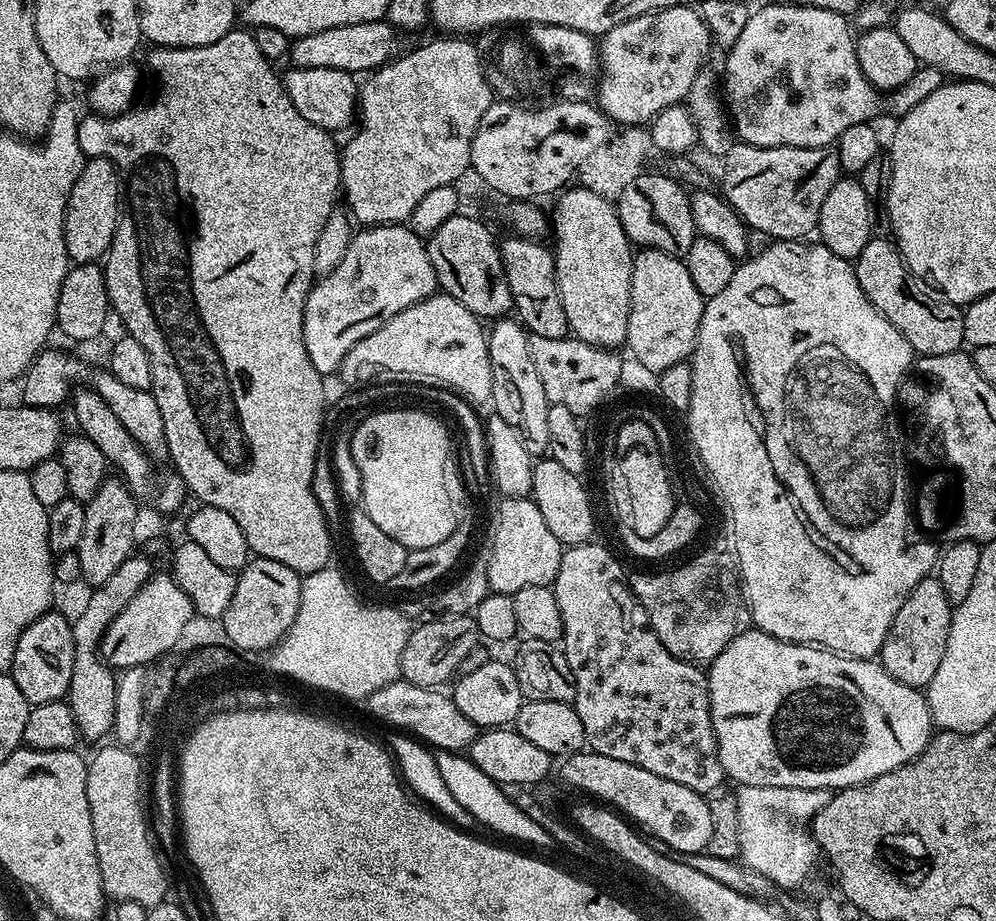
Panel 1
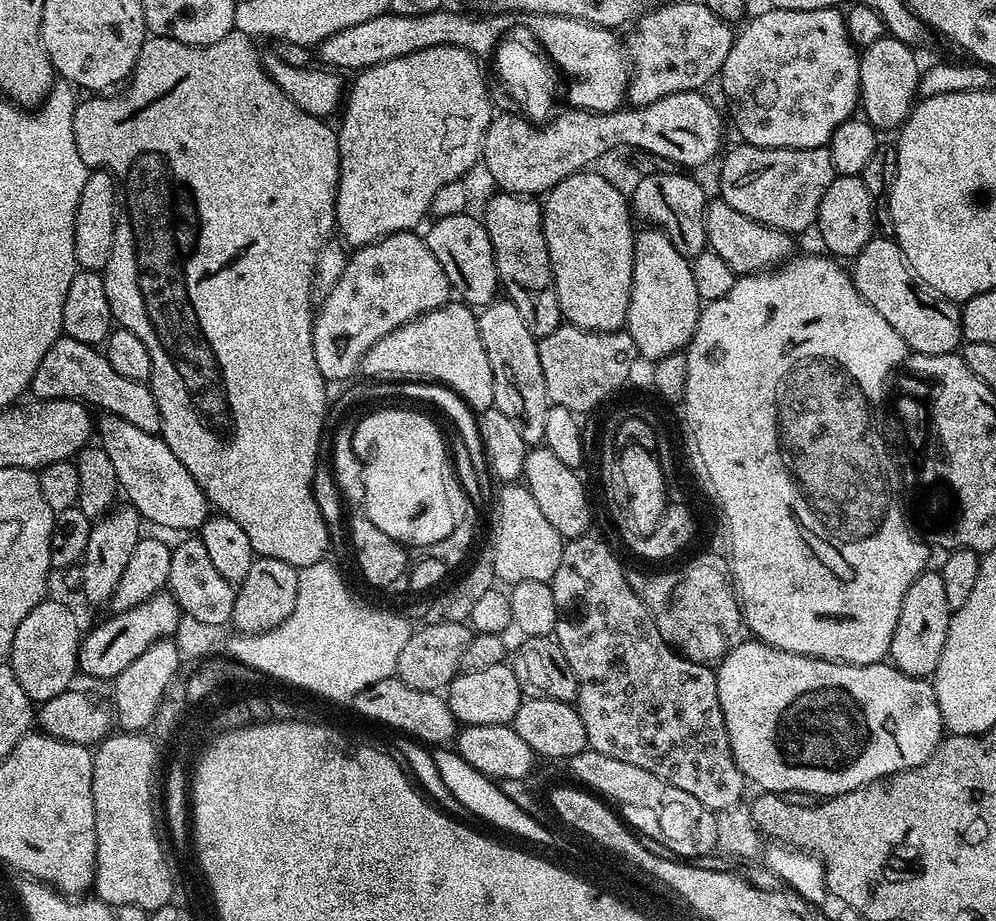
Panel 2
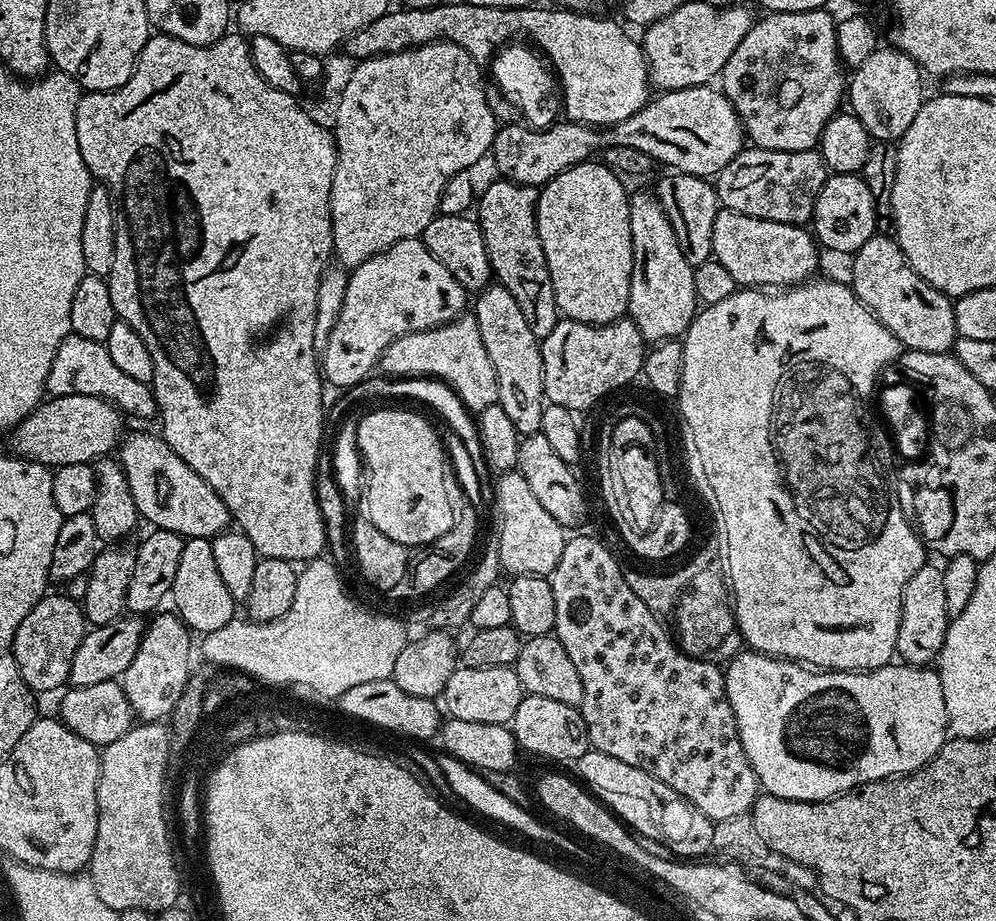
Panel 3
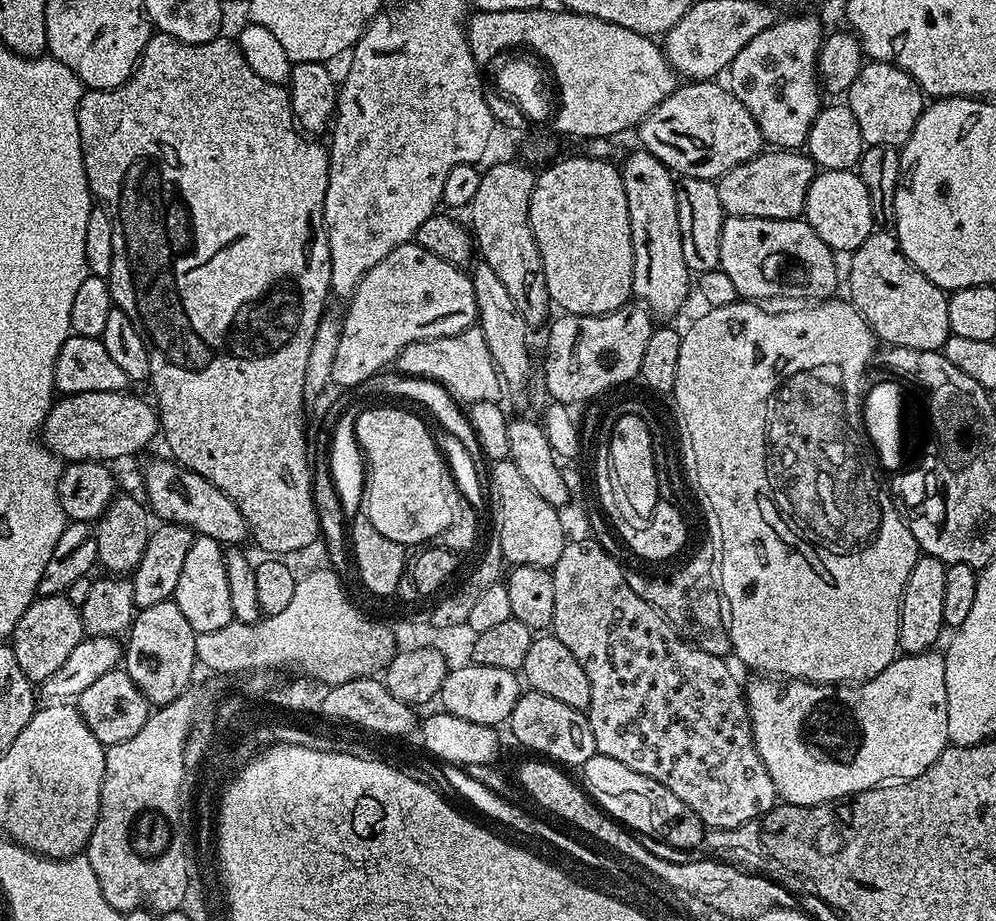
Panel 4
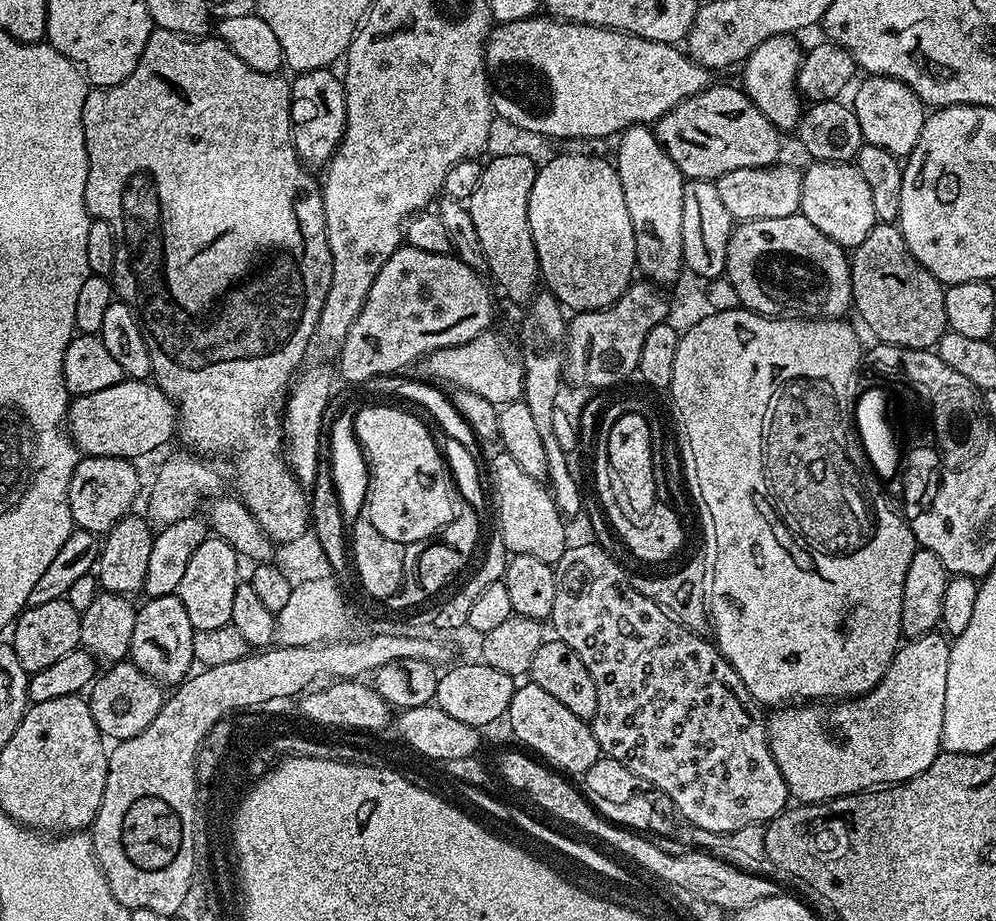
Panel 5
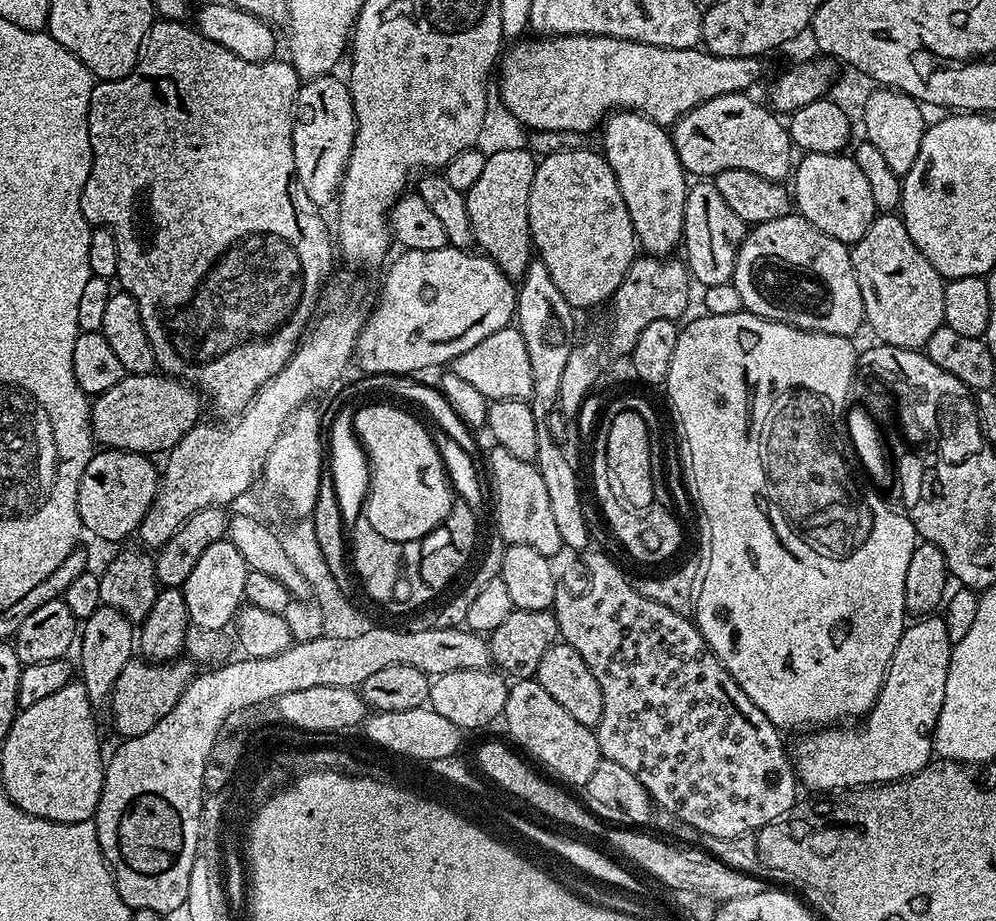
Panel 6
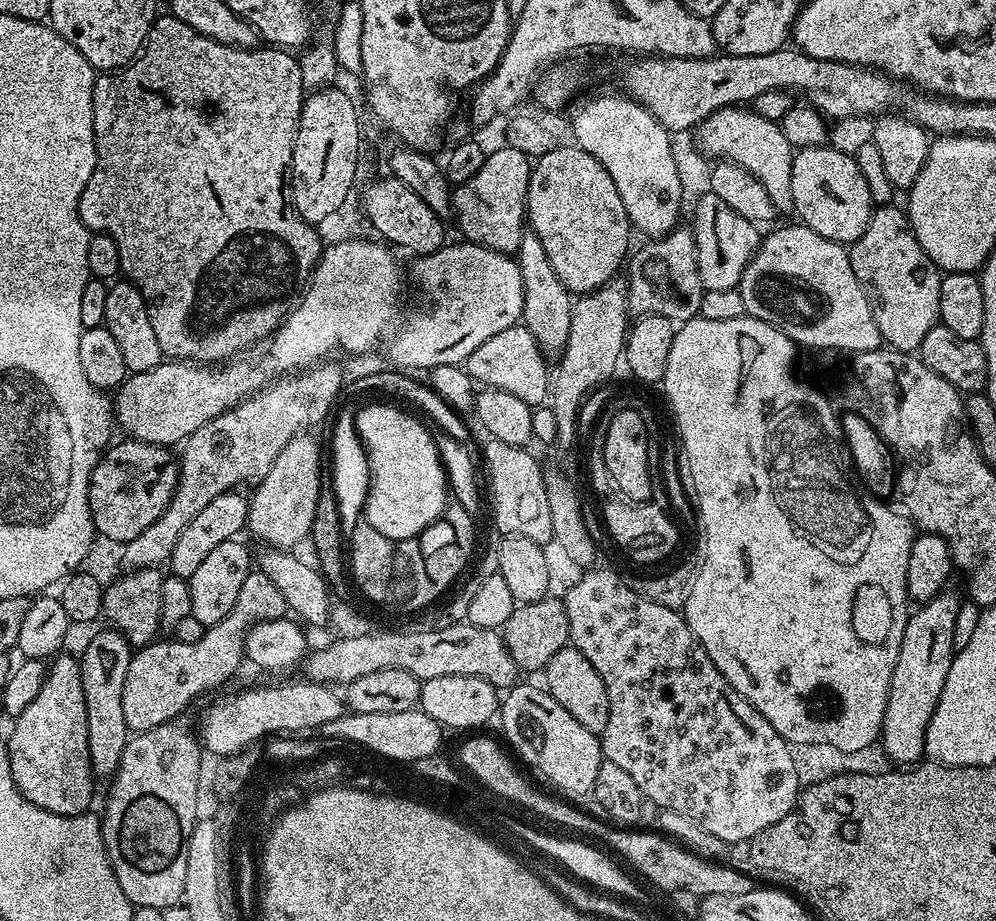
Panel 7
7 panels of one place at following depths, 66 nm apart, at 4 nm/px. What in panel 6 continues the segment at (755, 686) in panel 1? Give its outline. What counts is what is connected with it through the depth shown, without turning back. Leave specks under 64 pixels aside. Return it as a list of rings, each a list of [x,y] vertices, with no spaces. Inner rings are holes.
[[[928,614],[912,623],[900,635],[894,658],[884,675],[884,684],[866,717],[868,728],[825,726],[801,735],[804,737],[796,744],[796,754],[794,750],[794,767],[803,787],[805,784],[813,788],[816,794],[832,794],[837,790],[891,784],[893,780],[903,780],[905,776],[914,775],[933,759],[936,723],[946,698],[946,674],[950,670],[953,645],[950,634],[946,634],[946,622],[939,615]]]

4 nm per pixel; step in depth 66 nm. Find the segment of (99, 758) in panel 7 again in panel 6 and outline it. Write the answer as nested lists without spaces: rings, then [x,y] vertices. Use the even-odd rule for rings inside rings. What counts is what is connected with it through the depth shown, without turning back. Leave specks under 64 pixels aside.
[[[101,607],[90,614],[90,618],[83,621],[82,631],[78,636],[78,648],[80,644],[80,664],[78,660],[78,676],[86,686],[86,694],[90,694],[90,702],[93,709],[100,710],[100,707],[107,705],[112,699],[114,682],[118,682],[118,674],[122,674],[122,666],[126,662],[134,659],[134,624],[133,621],[127,620],[122,613],[113,608]]]

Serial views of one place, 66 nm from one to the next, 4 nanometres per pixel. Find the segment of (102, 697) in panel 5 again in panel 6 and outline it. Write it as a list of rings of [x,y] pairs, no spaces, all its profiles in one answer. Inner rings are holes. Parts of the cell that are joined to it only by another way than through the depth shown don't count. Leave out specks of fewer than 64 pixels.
[[[134,658],[122,666],[122,674],[118,674],[118,682],[114,682],[110,709],[112,708],[112,724],[121,732],[121,737],[146,734],[150,726],[154,726],[182,698],[186,686],[191,682],[194,669],[187,659],[177,658],[171,662],[149,662],[144,658]]]

